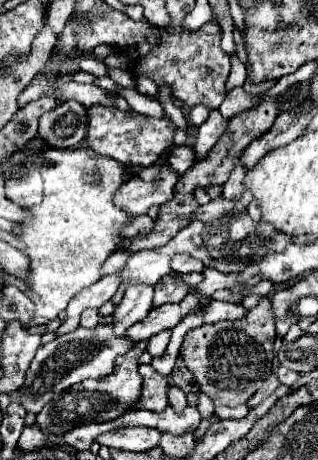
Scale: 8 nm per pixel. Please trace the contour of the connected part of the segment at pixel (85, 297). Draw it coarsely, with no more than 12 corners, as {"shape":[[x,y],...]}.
{"shape":[[120,272],[104,276],[82,290],[66,308],[68,318],[58,334],[72,332],[86,308],[100,308],[112,300]]}

